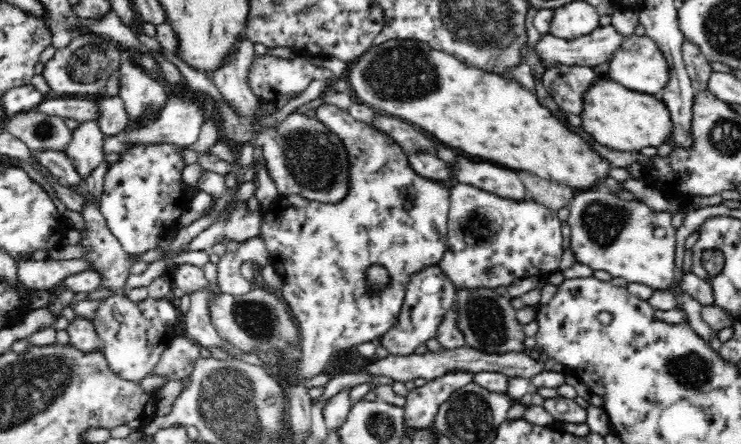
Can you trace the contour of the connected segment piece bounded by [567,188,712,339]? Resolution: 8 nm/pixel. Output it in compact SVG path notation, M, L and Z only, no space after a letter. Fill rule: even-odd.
M590 188L580 190L572 198L572 207L567 219L572 229L572 249L576 253L576 262L588 264L593 270L606 270L613 277L625 278L628 283L638 282L649 286L658 292L673 292L673 297L678 301L679 308L685 310L691 319L688 323L692 329L696 329L704 339L709 339L712 332L705 321L701 319L703 305L684 292L680 287L680 281L676 276L676 236L678 230L672 225L672 213L668 210L656 211L640 199L622 200L606 189Z

